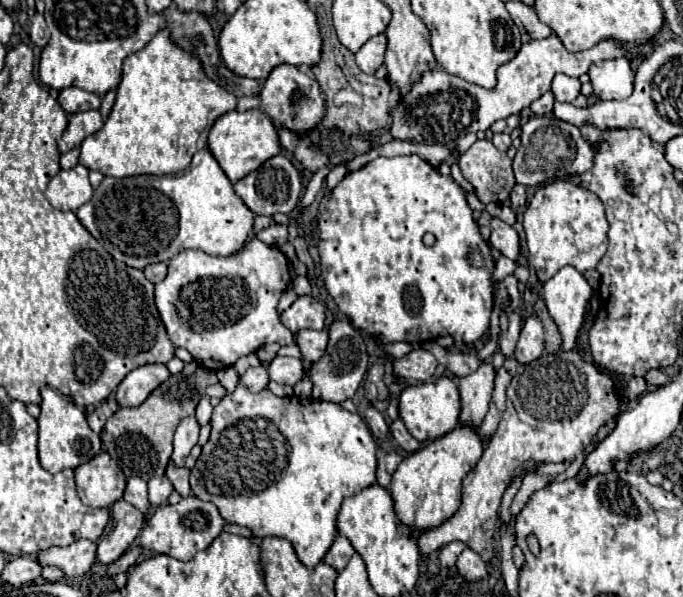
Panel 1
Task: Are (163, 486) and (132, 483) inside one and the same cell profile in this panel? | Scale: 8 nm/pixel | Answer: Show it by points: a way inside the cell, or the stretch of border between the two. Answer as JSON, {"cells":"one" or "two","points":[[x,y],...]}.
{"cells":"two","points":[[147,481],[148,499],[150,502],[150,507],[152,509]]}

